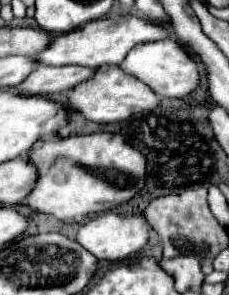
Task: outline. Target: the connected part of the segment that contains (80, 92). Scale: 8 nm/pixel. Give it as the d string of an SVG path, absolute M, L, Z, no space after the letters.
M102 66L98 68L96 76L78 84L68 94L72 110L84 114L92 122L110 124L110 122L122 122L128 120L132 114L138 112L150 112L150 108L156 108L160 104L158 96L152 92L150 86L142 84L138 78L122 72L118 66Z

